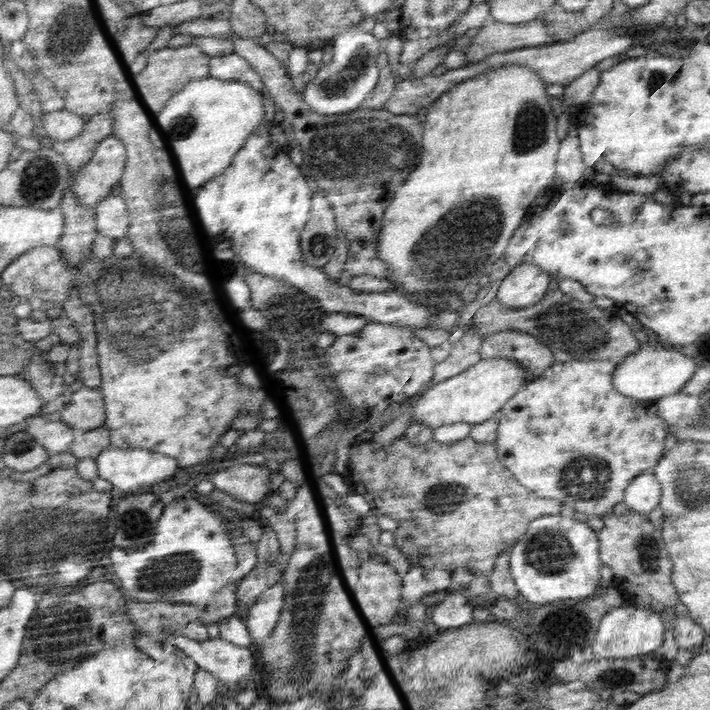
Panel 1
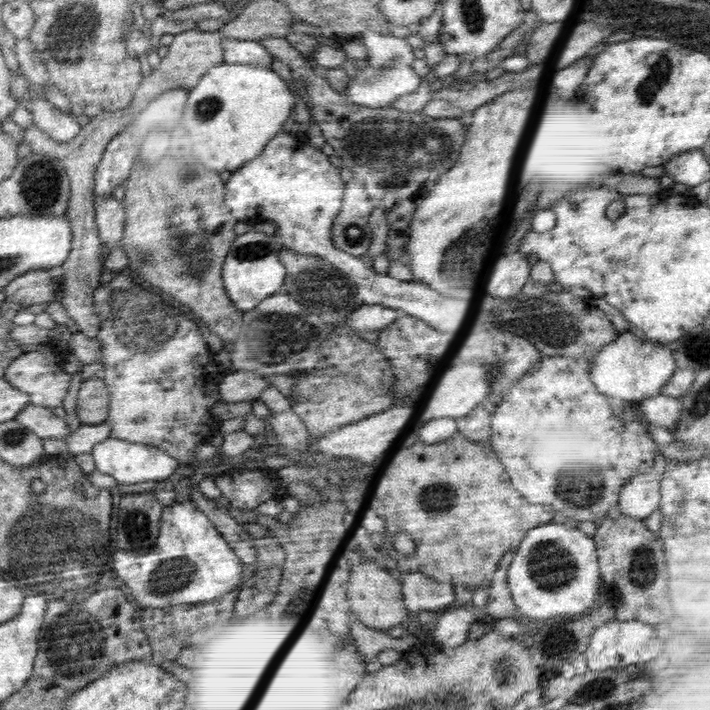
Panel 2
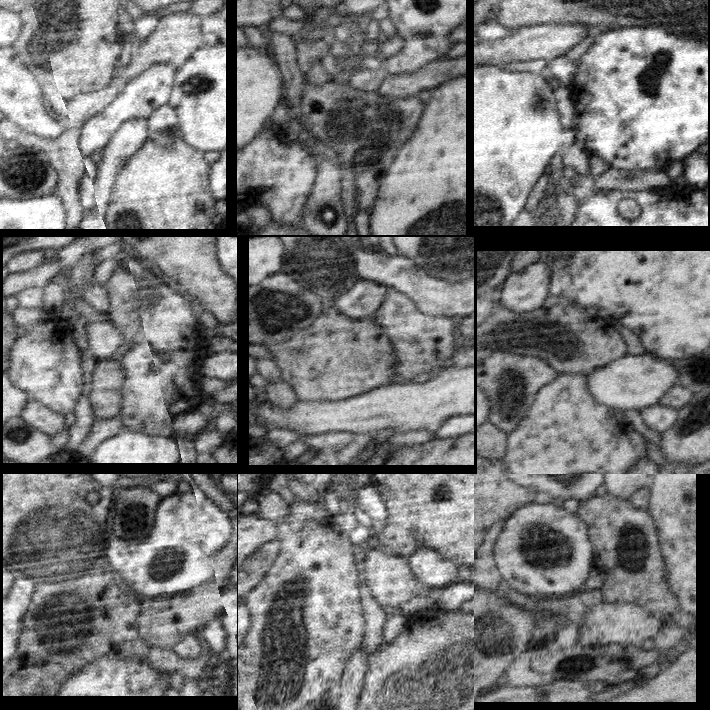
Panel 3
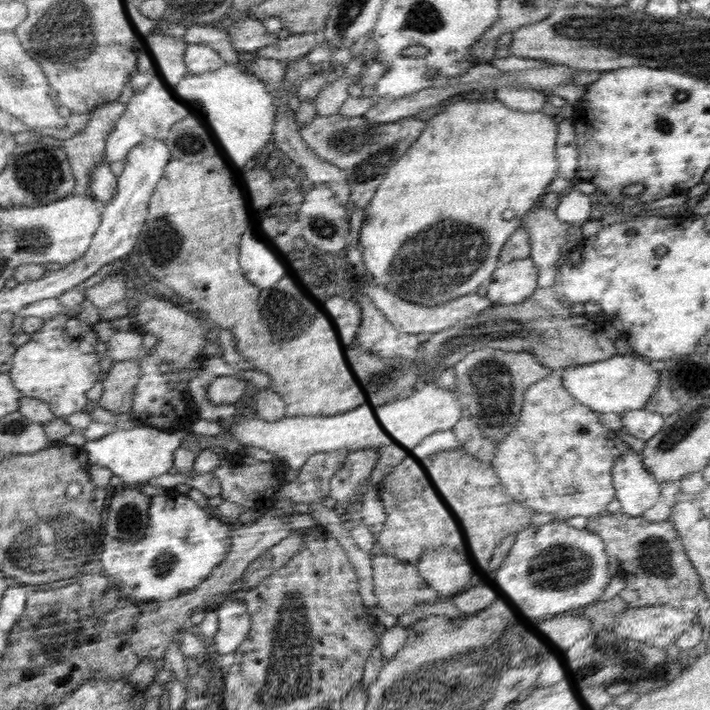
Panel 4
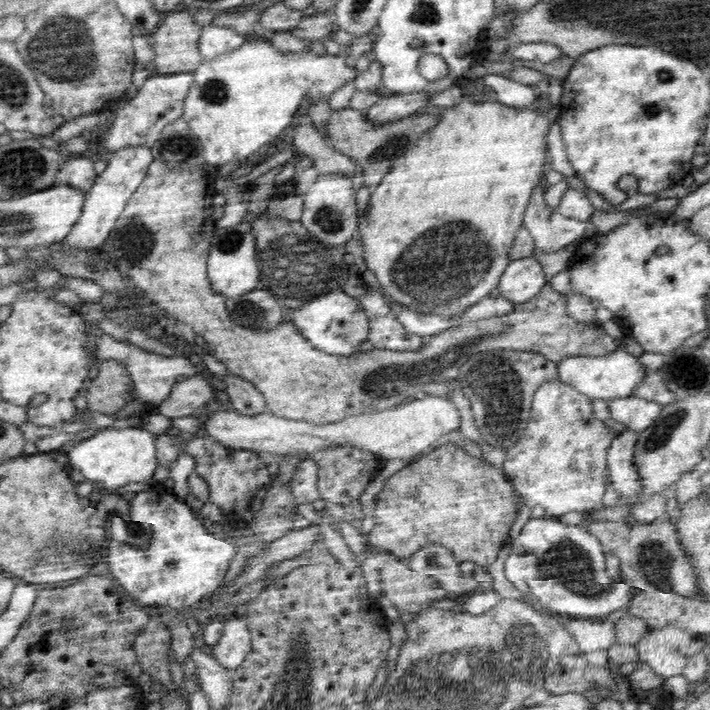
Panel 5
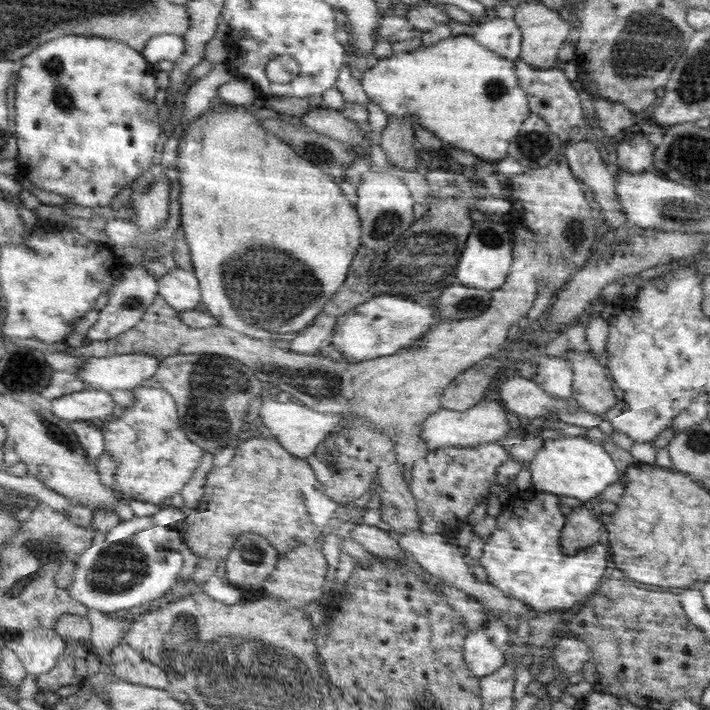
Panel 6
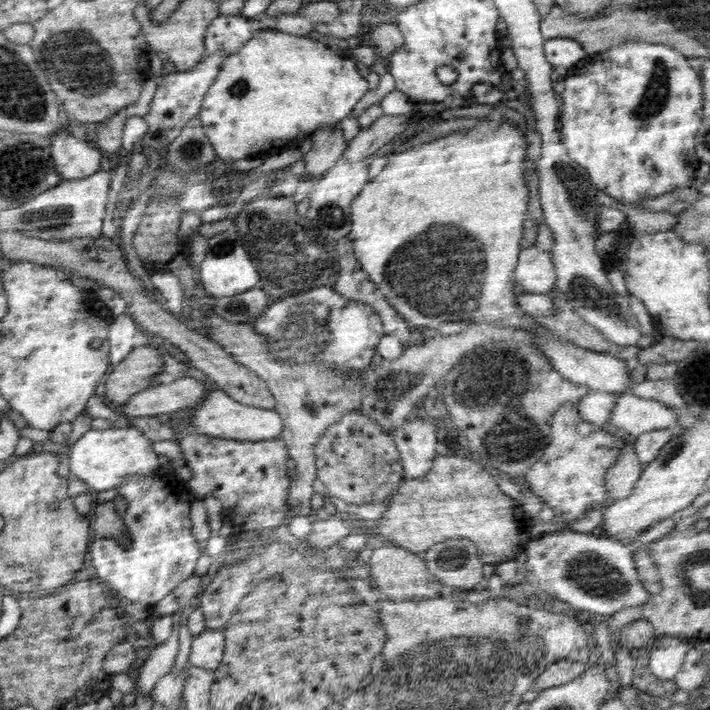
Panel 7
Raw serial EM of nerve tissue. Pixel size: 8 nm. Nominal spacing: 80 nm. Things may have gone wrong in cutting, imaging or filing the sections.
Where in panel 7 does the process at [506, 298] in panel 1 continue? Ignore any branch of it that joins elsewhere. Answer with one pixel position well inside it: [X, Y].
[536, 273]

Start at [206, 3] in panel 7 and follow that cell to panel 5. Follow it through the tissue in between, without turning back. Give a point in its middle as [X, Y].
[176, 41]

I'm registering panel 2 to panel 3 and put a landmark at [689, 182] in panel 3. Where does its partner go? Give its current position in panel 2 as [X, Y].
[682, 187]

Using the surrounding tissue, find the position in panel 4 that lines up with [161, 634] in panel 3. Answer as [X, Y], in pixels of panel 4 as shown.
[157, 635]

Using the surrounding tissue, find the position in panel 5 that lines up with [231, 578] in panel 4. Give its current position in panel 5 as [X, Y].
[237, 588]

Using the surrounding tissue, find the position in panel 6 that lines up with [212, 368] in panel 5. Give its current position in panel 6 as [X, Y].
[495, 364]

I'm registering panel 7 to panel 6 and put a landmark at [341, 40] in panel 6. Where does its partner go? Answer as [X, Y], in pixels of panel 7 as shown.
[390, 42]

